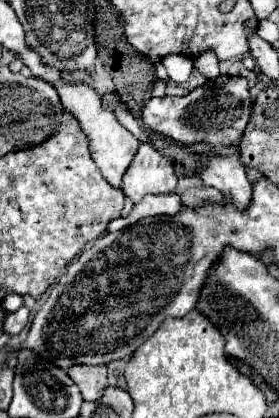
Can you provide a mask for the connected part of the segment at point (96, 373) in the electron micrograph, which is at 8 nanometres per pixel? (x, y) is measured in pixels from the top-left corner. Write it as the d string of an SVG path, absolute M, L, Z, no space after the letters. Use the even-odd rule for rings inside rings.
M73 366L67 370L67 374L81 388L81 394L85 400L95 402L97 398L101 398L103 390L109 386L105 366Z

